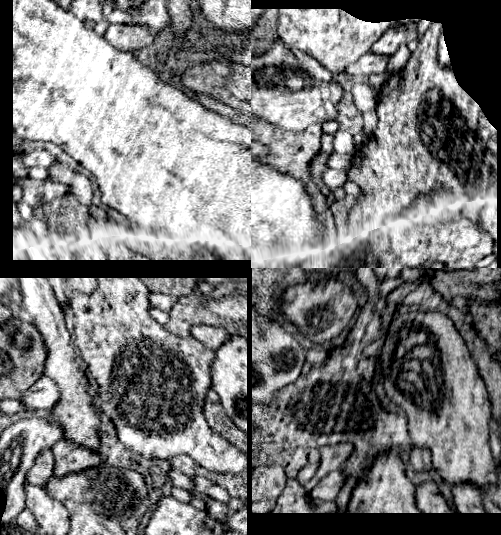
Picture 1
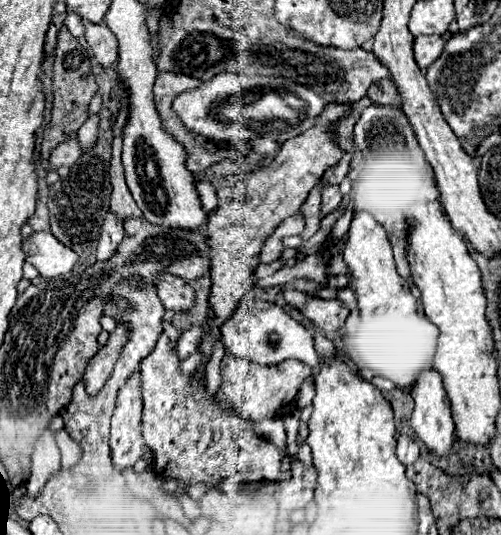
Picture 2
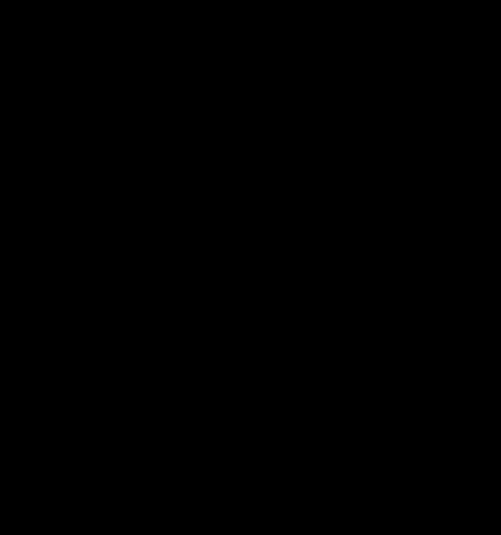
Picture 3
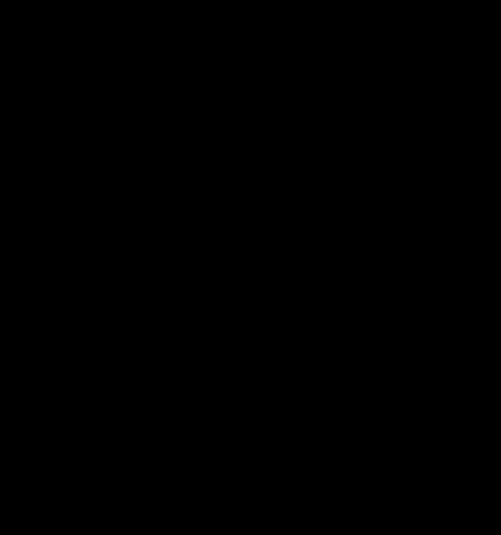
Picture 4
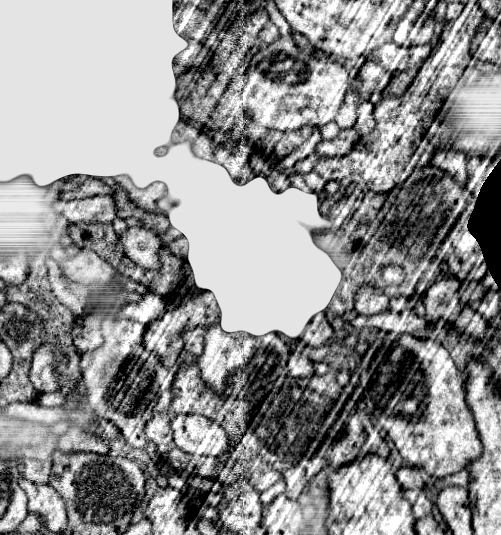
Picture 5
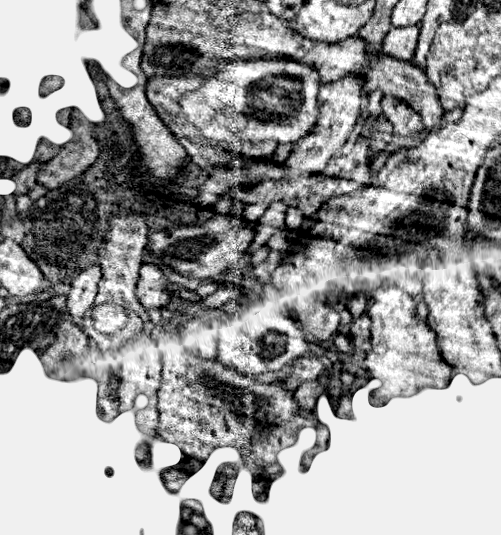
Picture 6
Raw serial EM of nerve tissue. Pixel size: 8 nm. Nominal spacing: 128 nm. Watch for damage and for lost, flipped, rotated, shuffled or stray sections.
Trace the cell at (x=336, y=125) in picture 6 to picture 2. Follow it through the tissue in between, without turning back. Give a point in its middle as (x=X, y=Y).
(x=238, y=232)

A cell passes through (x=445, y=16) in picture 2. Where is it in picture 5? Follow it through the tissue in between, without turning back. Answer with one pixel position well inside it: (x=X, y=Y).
(x=416, y=29)

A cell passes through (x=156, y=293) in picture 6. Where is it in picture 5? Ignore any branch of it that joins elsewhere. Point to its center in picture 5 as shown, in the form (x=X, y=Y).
(x=143, y=247)

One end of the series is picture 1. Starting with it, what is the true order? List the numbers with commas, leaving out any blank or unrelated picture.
1, 5, 6, 2

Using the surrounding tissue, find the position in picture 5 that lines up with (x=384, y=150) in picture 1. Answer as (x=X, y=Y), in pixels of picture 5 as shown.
(x=387, y=142)

